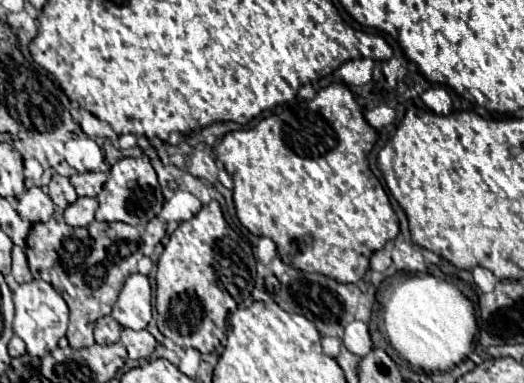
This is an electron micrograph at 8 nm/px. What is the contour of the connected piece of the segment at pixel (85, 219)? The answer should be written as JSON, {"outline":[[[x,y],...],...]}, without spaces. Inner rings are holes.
{"outline":[[[78,198],[64,210],[64,220],[70,226],[88,226],[94,220],[96,208],[98,208],[96,198]]]}

